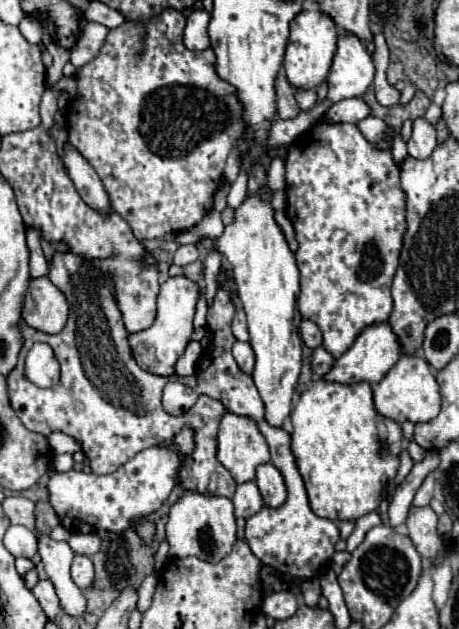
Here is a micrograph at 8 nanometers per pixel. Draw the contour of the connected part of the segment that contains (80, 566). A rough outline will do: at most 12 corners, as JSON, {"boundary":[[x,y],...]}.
{"boundary":[[90,557],[72,559],[72,581],[88,589],[94,581]]}

